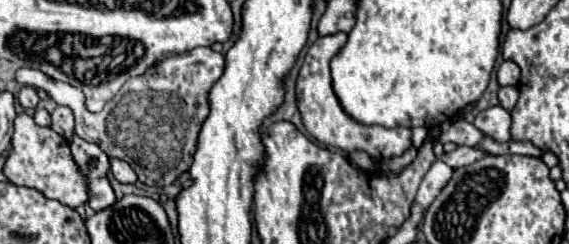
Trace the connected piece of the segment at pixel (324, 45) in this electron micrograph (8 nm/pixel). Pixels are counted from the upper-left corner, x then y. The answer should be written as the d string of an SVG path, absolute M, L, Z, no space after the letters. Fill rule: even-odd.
M333 33L319 37L307 51L305 61L301 65L299 77L297 77L297 107L303 117L305 129L321 143L339 147L343 151L355 151L363 149L367 151L373 159L389 159L395 155L401 155L405 149L411 147L411 129L407 127L397 127L397 129L385 129L379 125L367 127L357 121L353 121L339 105L333 87L331 87L331 73L329 73L329 61L339 49L345 45L347 35L345 33Z

